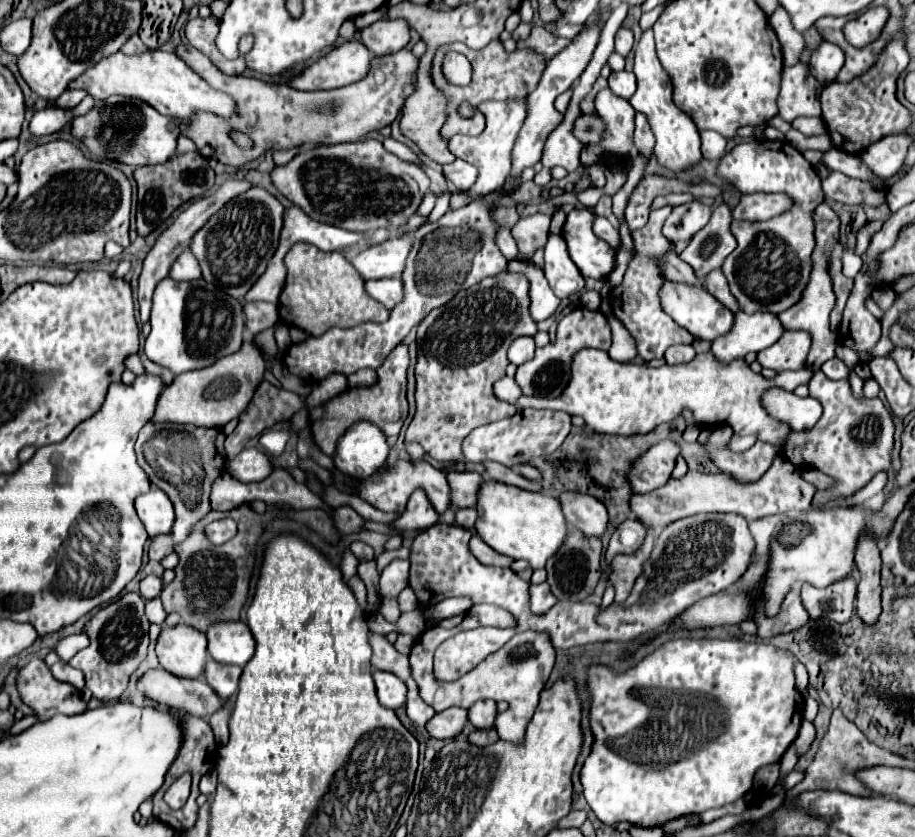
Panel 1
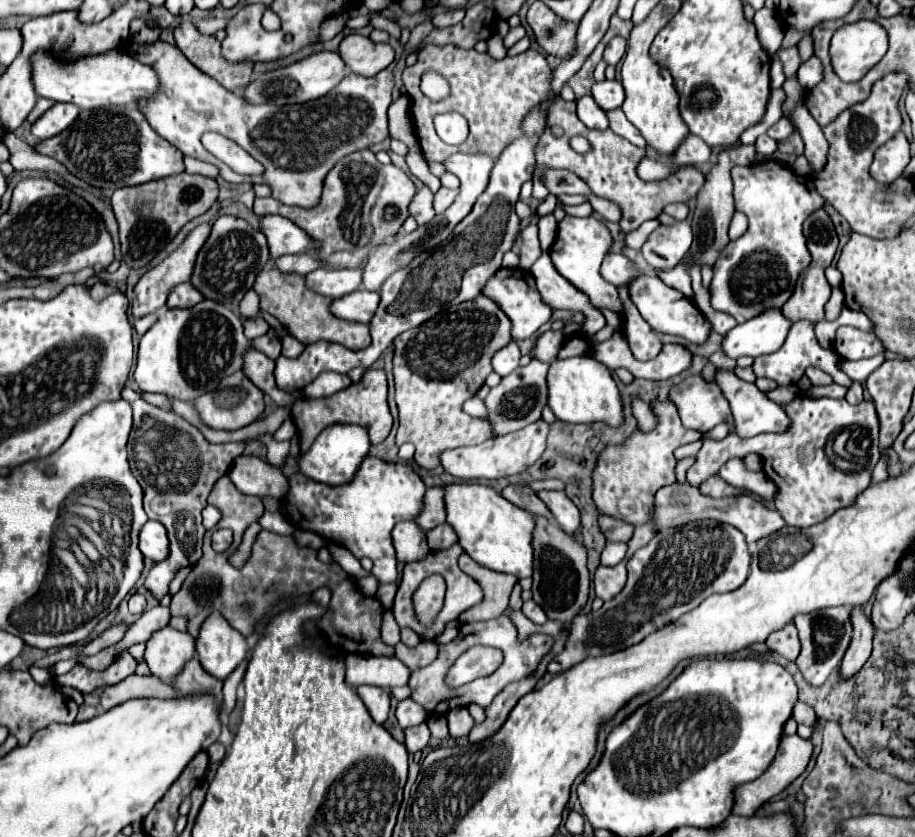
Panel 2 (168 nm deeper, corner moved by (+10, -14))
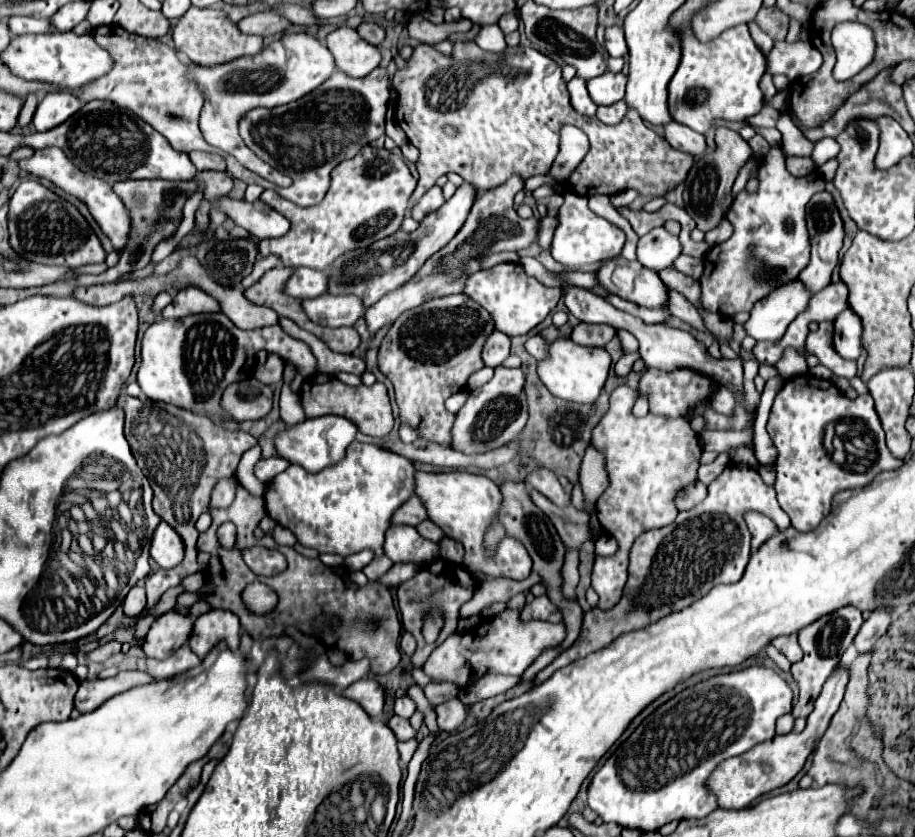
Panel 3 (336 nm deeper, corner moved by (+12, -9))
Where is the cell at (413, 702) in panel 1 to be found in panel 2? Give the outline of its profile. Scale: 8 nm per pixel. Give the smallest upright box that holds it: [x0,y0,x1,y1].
[396,699,428,729]

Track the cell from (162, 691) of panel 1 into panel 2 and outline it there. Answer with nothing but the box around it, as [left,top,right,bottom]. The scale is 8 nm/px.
[100,675,180,711]

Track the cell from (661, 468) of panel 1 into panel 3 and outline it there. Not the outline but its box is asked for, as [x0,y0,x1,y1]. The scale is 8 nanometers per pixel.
[592,384,702,610]

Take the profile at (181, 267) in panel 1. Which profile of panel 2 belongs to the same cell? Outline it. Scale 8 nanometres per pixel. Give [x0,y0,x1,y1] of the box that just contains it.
[166,283,204,307]

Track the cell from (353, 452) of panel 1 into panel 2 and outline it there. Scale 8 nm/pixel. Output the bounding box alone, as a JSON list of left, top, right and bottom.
[298,425,370,485]

